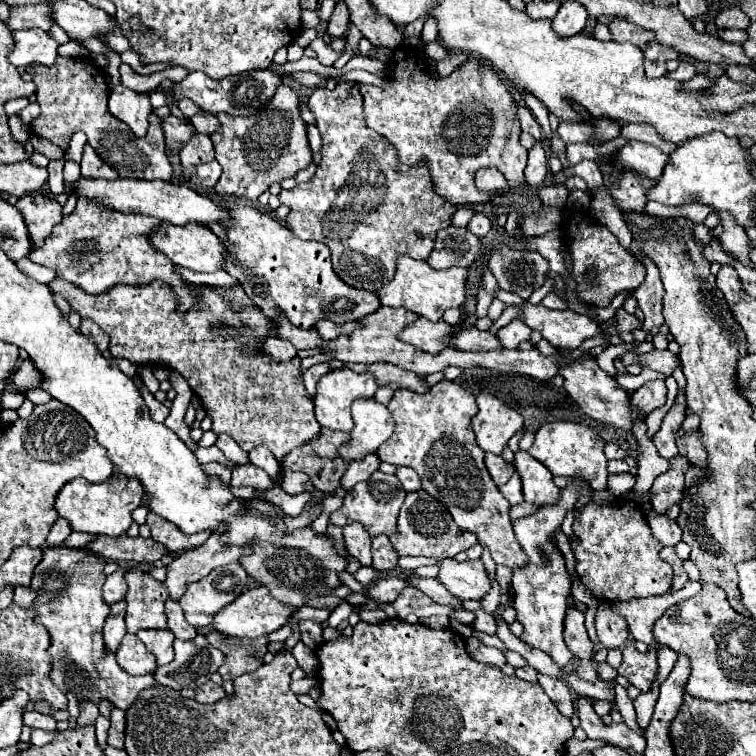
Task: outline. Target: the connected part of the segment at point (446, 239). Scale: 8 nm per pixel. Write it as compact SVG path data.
M449 226L435 238L435 246L427 258L427 264L435 270L461 266L469 268L481 252L481 240L467 228Z

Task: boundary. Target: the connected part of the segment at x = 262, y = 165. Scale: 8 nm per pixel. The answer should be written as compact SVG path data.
M281 82L273 98L253 116L217 116L221 128L211 134L215 158L223 168L223 174L215 186L217 194L257 200L273 182L293 178L297 170L311 164L307 124L301 118L299 106L301 100L297 92L289 84Z

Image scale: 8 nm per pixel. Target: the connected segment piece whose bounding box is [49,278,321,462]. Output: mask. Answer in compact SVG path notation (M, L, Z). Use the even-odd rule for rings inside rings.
M53 280L49 284L53 294L61 294L65 300L69 300L71 308L81 314L81 318L91 318L103 332L109 334L111 346L113 346L113 358L125 358L133 364L143 366L163 366L177 370L191 386L195 396L199 398L201 406L205 408L207 416L213 422L215 434L229 434L245 452L253 450L255 446L265 446L273 452L273 456L281 462L283 456L301 446L303 442L309 442L315 438L321 430L319 422L313 414L313 398L307 394L303 386L301 376L301 358L295 356L287 362L275 362L265 350L263 342L269 336L275 336L277 330L271 324L271 320L247 298L243 288L237 284L233 288L219 288L219 286L197 286L193 294L197 294L197 300L193 306L183 314L177 316L177 298L169 284L161 280L153 280L149 284L115 284L105 294L85 294L79 290L79 286L67 282L67 280ZM243 346L253 346L257 352L243 352Z

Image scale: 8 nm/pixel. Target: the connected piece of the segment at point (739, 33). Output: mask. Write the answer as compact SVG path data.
M719 30L719 38L727 40L727 42L743 44L747 40L747 34L745 34L745 30Z

